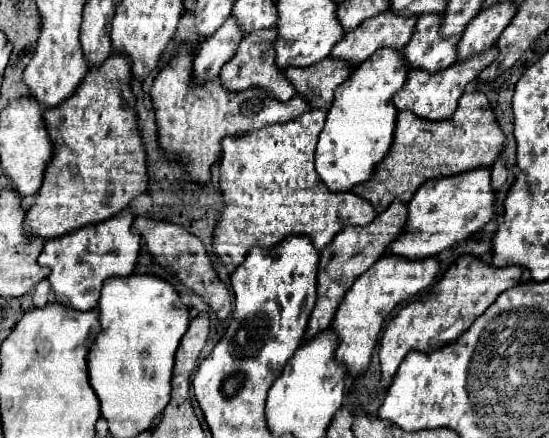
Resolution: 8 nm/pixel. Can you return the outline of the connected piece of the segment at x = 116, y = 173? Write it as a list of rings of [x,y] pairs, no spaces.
[[[111,53],[103,65],[89,69],[75,95],[63,101],[63,105],[43,111],[53,157],[45,169],[35,203],[25,215],[23,229],[27,235],[45,237],[47,241],[91,223],[103,223],[147,191],[145,151],[133,107],[131,63],[123,53]]]

